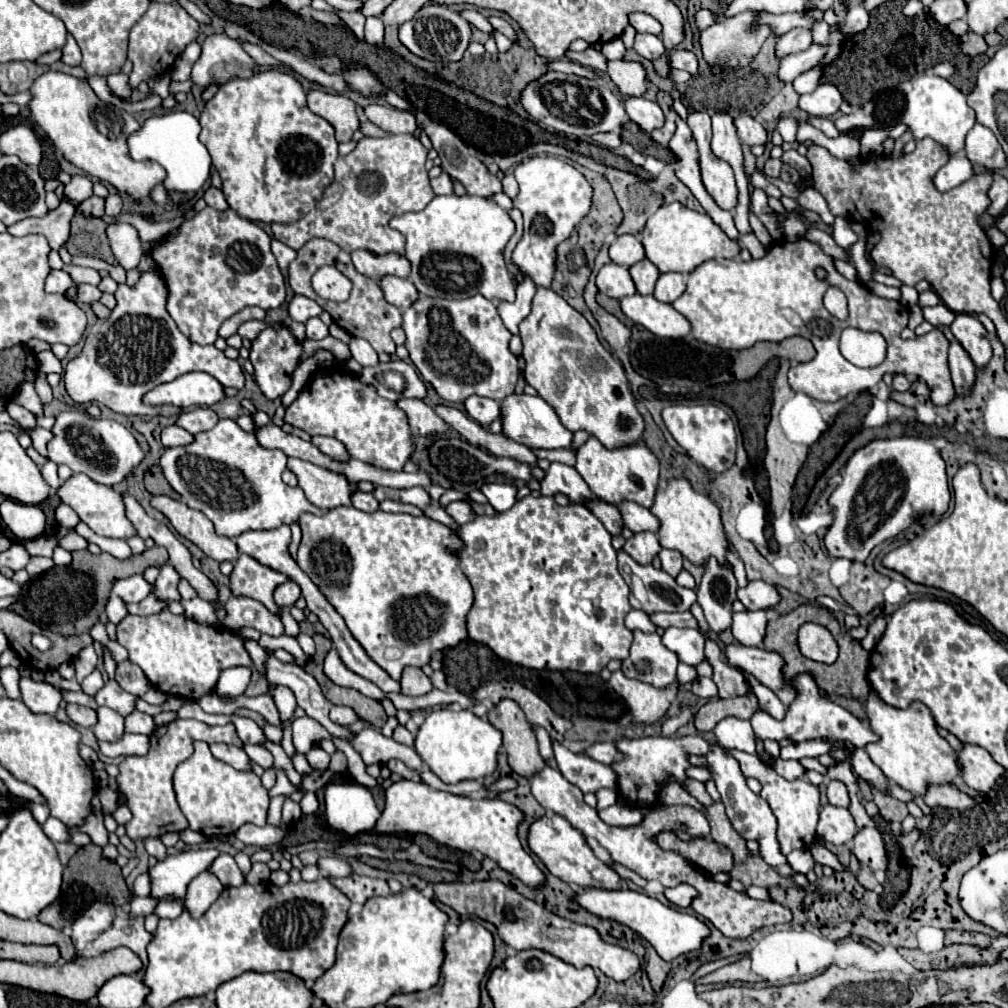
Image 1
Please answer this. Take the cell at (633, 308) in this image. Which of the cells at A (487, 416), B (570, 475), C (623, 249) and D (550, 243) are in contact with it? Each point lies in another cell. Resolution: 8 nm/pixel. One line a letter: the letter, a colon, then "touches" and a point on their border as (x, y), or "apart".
A: apart
B: apart
C: apart
D: apart

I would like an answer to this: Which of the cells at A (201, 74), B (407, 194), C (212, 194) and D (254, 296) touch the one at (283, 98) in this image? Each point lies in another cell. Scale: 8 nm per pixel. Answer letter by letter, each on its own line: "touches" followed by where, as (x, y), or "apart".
A: touches (238, 77)
B: touches (317, 203)
C: touches (225, 198)
D: touches (241, 215)

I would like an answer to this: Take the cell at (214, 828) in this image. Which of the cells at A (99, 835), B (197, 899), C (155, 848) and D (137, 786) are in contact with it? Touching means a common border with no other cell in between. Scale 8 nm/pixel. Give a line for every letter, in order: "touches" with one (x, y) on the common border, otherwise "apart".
A: apart
B: apart
C: apart
D: touches (172, 780)

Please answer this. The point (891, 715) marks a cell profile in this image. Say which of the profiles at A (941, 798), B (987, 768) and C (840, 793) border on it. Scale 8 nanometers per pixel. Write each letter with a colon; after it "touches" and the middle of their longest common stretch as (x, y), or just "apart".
A: touches (934, 783)
B: touches (958, 764)
C: apart

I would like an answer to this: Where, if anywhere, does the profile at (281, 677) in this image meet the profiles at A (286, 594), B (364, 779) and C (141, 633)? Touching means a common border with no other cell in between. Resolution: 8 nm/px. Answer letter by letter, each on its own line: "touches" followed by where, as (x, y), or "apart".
A: apart
B: touches (341, 739)
C: touches (248, 653)

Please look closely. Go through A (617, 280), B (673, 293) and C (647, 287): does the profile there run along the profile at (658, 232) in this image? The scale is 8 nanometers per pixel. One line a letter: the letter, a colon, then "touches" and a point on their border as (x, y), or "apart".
A: apart
B: touches (674, 271)
C: touches (654, 264)

